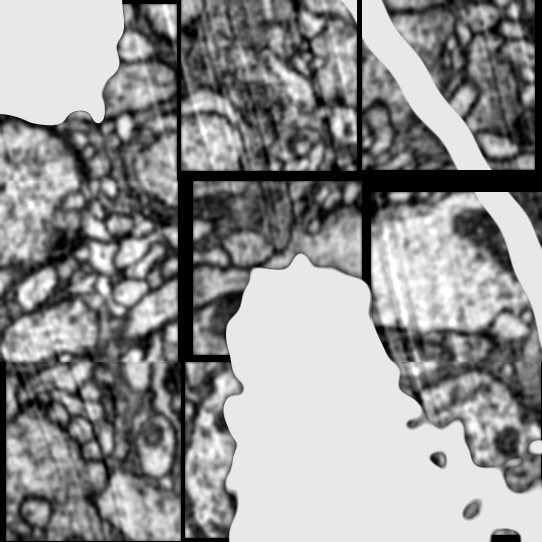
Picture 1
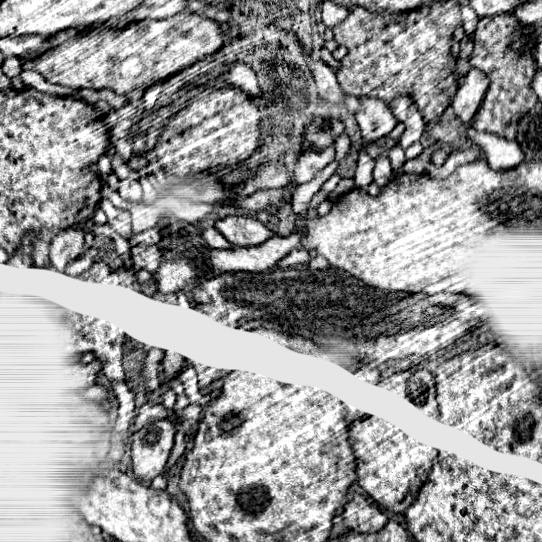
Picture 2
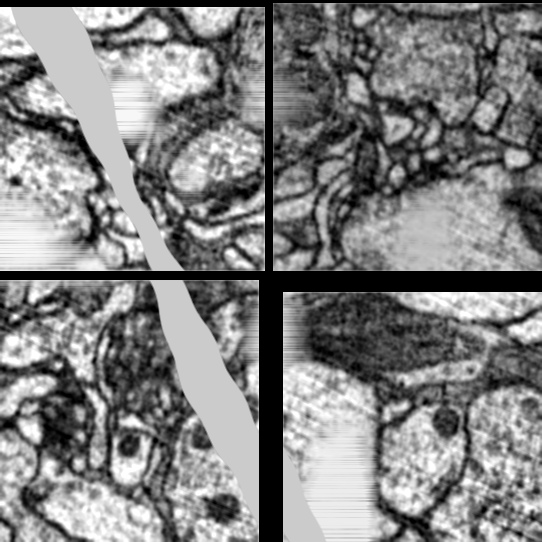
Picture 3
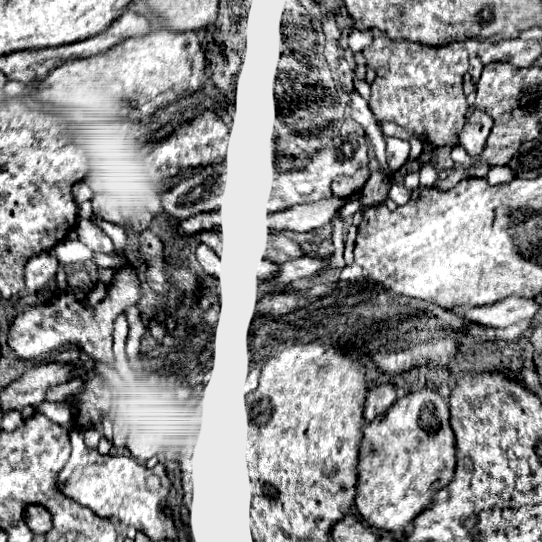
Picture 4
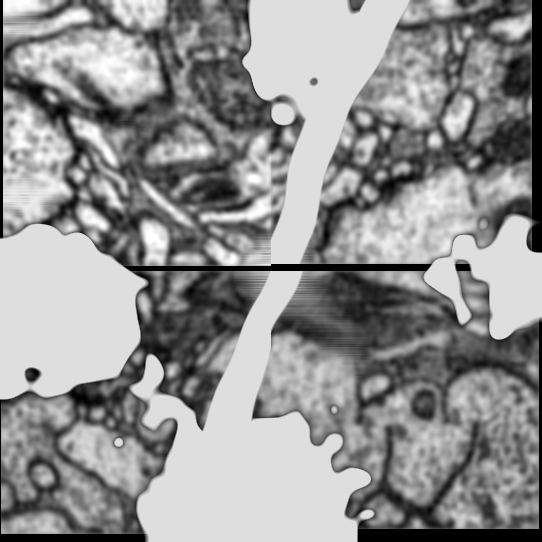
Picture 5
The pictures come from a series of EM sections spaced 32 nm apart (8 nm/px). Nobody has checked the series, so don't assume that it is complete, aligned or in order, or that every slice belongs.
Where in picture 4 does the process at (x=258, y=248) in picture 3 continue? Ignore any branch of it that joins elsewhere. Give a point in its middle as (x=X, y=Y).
(x=274, y=247)

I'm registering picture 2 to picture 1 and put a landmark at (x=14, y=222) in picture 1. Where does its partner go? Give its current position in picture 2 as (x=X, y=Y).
(x=34, y=185)

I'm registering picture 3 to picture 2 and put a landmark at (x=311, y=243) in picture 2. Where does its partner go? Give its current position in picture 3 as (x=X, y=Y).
(x=335, y=249)

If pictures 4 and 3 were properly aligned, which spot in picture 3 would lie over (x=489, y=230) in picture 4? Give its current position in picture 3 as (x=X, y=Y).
(x=505, y=221)

